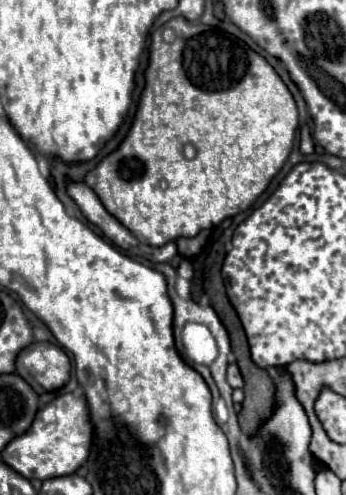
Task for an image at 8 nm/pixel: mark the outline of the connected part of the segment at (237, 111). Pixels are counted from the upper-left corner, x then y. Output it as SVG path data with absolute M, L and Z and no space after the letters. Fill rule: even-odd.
M176 16L176 18L168 20L158 30L152 32L150 64L148 64L148 70L146 70L146 86L144 86L144 92L142 92L142 98L140 98L138 112L136 112L136 118L132 122L132 128L130 128L126 140L118 146L118 150L112 152L110 156L106 156L86 176L86 184L96 192L96 196L104 204L104 208L112 216L116 216L144 244L164 246L166 242L172 242L172 240L182 238L182 236L190 238L190 236L196 236L200 230L212 228L212 226L220 224L222 220L244 212L268 188L270 180L282 170L286 158L290 156L292 142L294 142L296 128L298 128L298 108L296 108L296 102L294 102L290 90L286 88L282 78L276 74L276 70L268 64L268 60L264 56L254 52L248 44L244 44L240 38L236 38L232 34L230 34L230 44L228 44L228 34L220 34L220 32L224 32L224 30L214 28L214 26L206 26L206 24L194 24L194 22L190 22L190 20L182 18L182 16ZM166 28L174 30L174 34L176 34L174 42L164 42L162 32ZM184 144L194 144L196 146L196 156L192 160L188 160L184 156L184 152L182 152Z

